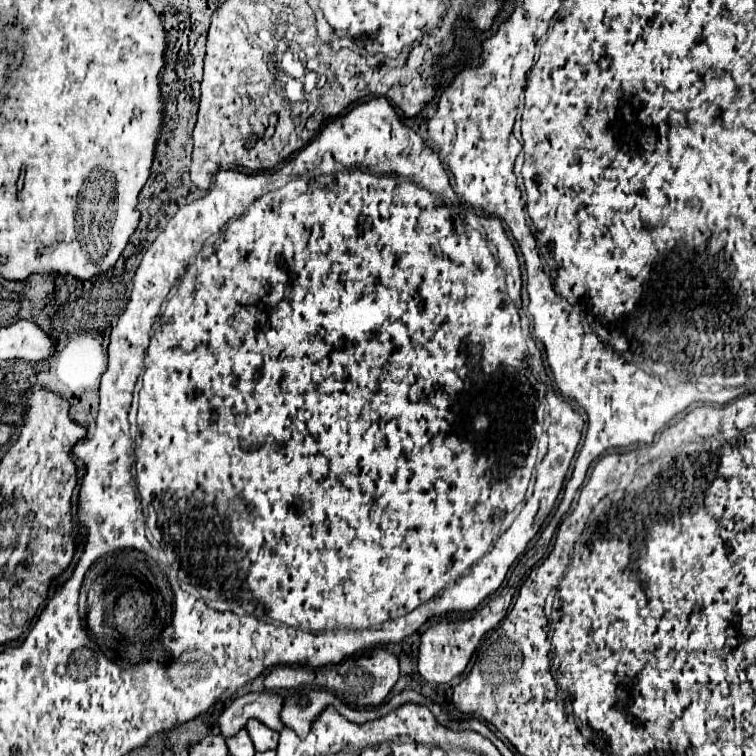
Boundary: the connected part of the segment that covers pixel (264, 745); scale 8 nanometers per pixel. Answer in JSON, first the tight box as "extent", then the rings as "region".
{"extent":[246,720,278,752],"region":[[[248,720],[246,730],[254,742],[256,752],[266,752],[266,750],[274,750],[278,744],[278,732],[270,730],[268,726],[260,724],[258,720]]]}

